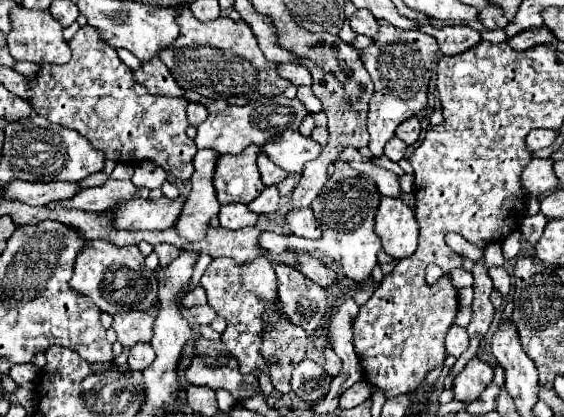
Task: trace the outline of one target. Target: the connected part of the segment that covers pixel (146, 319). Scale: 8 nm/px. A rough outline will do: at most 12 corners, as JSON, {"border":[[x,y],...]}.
{"border":[[131,311],[113,317],[113,331],[125,349],[149,343],[155,319]]}

